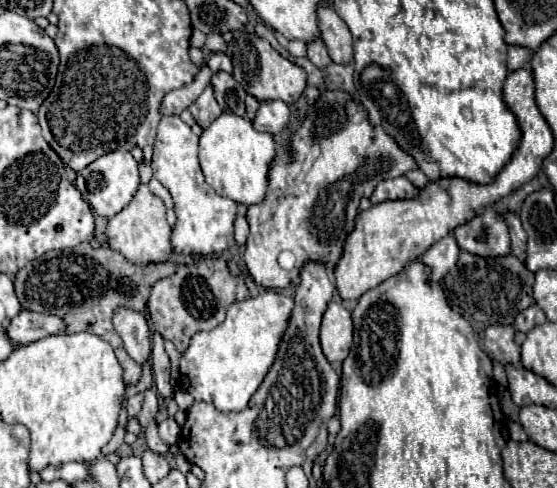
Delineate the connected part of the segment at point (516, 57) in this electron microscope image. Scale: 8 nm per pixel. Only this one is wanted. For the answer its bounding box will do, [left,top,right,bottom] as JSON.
[507,46,533,72]

